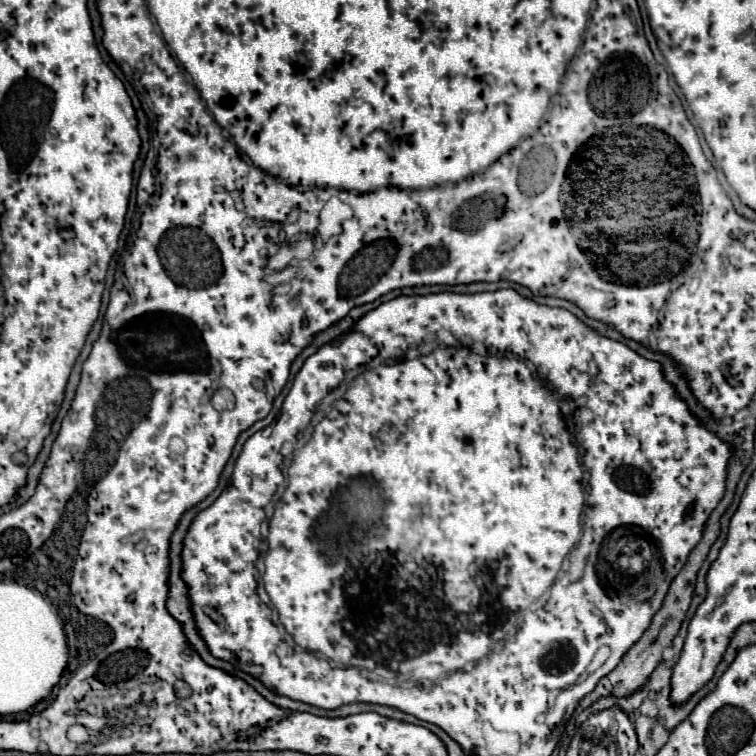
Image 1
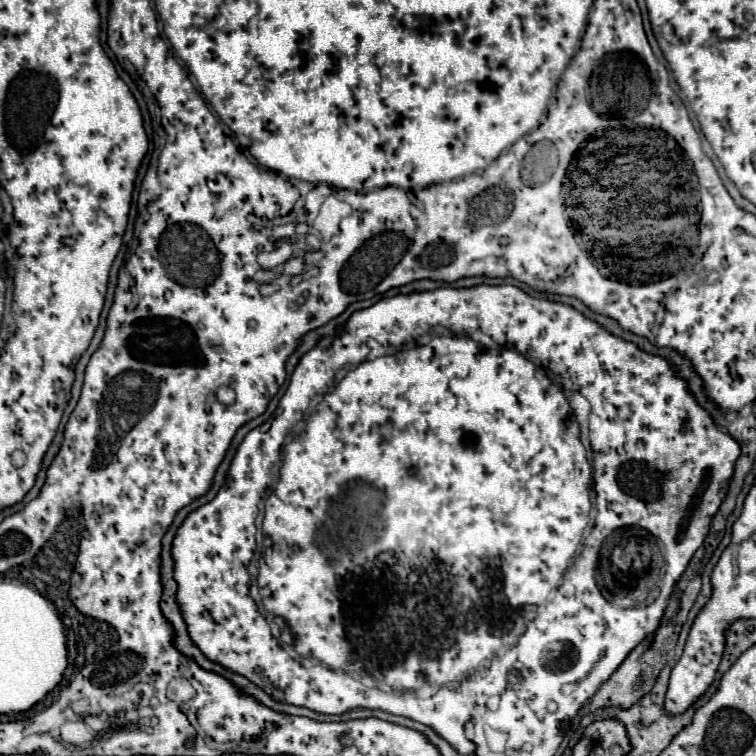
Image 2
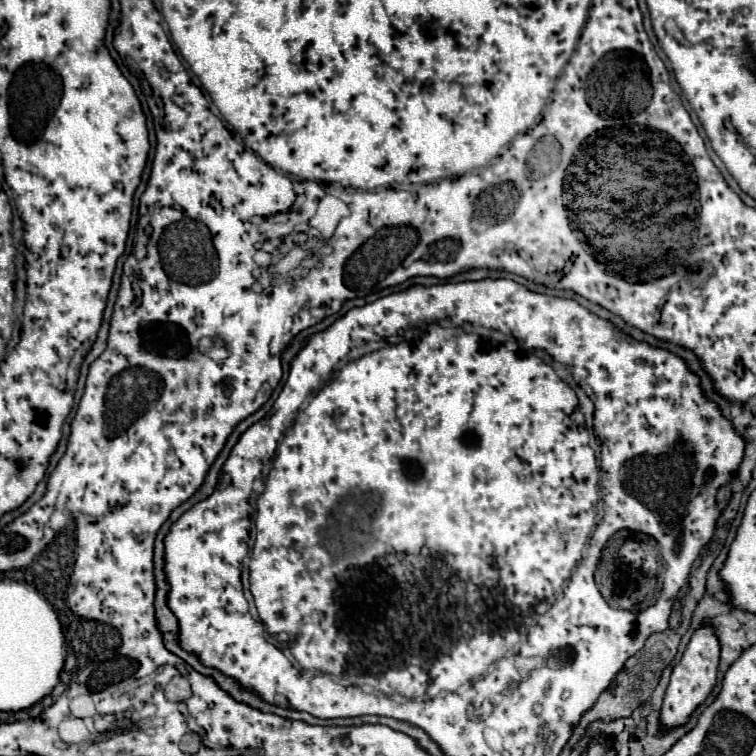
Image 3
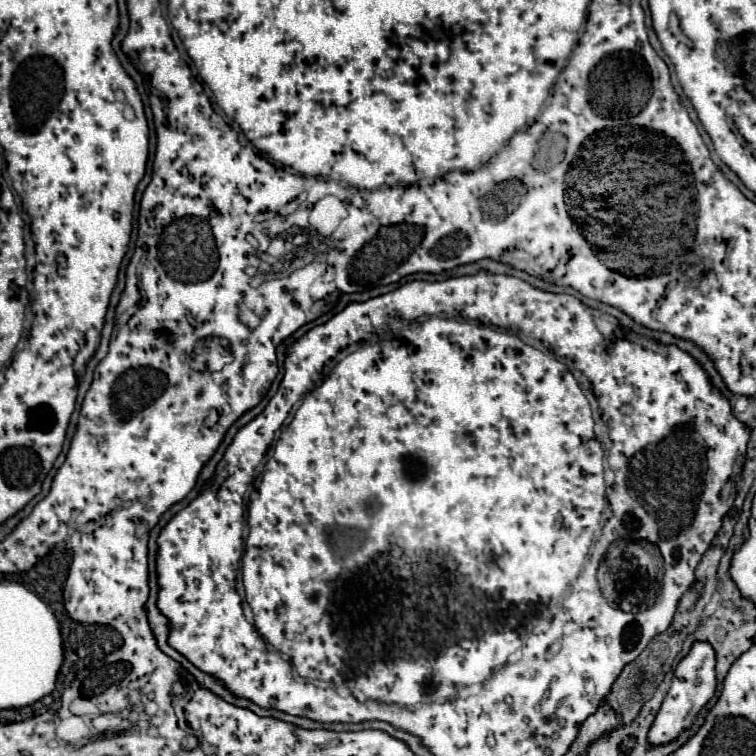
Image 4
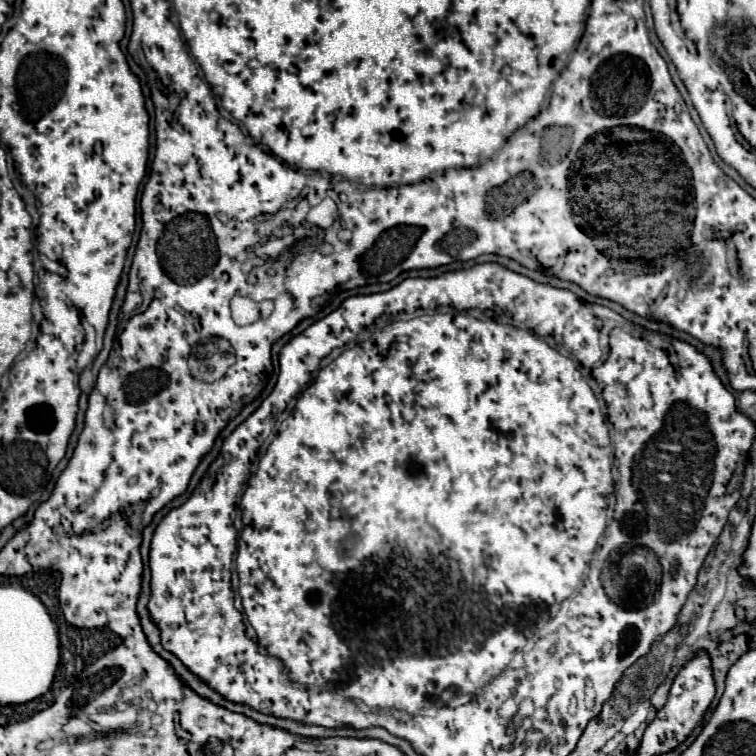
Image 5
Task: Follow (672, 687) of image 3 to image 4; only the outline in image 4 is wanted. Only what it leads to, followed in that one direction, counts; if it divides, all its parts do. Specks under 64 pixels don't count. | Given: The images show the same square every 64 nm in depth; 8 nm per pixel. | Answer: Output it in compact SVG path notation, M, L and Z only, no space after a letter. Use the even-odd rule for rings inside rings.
M694 642L690 654L680 660L670 690L666 694L666 700L662 708L656 714L656 720L648 732L648 744L650 746L664 746L674 742L686 728L690 728L698 716L698 712L708 704L708 700L714 696L716 690L716 672L714 672L716 660L714 650L706 642Z

